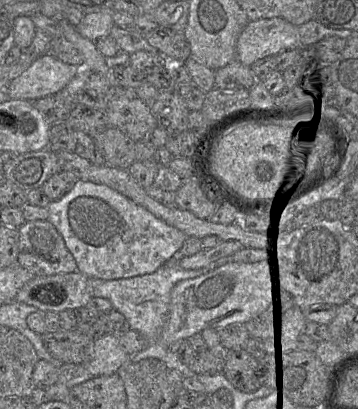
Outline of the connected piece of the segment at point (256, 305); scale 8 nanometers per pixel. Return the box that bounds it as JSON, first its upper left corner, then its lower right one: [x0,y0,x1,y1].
[160,259,285,347]

